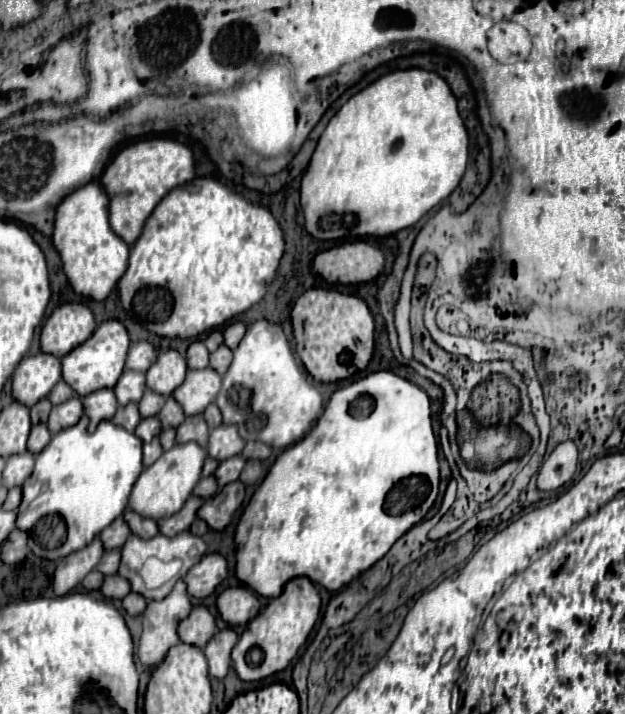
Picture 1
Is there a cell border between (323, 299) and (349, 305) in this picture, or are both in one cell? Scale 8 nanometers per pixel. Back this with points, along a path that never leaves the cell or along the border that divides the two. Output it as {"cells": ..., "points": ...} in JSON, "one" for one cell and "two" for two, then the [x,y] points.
{"cells":"one","points":[[337,296]]}

